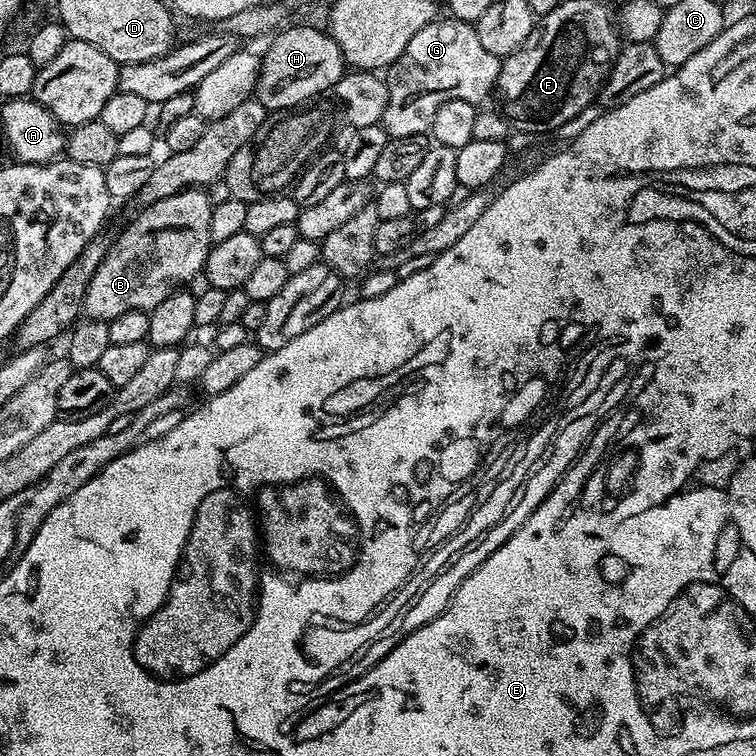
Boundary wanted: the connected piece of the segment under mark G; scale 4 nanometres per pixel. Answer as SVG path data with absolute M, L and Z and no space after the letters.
M437 18L432 20L414 38L410 38L406 50L392 64L386 72L386 95L384 97L384 115L382 127L389 137L414 136L423 137L432 127L434 110L442 106L442 102L461 100L480 106L488 95L493 95L496 83L500 77L501 57L490 54L490 50L482 47L482 41L478 39L475 27L461 20L451 18Z

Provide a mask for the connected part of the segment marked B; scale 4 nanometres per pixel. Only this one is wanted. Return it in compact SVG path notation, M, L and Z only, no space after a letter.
M189 188L187 192L170 194L162 202L141 207L141 212L132 220L132 225L117 240L111 241L106 258L94 270L94 278L86 290L83 315L90 320L109 321L126 314L126 310L151 312L158 302L163 302L170 293L188 286L195 276L199 277L204 270L208 249L212 247L210 238L210 214L212 204L208 201L207 191Z

